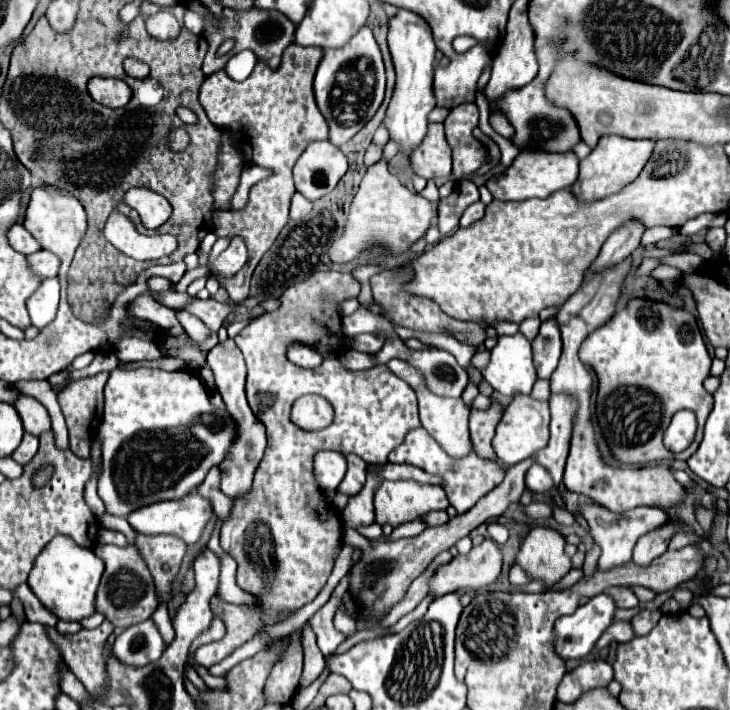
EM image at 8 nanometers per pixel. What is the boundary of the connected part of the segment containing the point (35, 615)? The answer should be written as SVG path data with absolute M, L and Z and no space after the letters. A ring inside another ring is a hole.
M19 585L15 591L13 591L15 597L21 599L23 607L25 607L25 615L27 615L27 621L33 621L33 623L41 623L41 625L47 625L47 627L55 627L57 625L57 617L53 617L53 613L49 613L41 601L33 595L33 591L29 589L29 585Z

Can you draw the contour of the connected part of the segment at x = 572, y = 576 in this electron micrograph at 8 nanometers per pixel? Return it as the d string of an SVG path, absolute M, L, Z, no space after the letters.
M572 568L569 573L550 588L550 590L563 590L569 588L577 583L578 579L580 579L580 569Z

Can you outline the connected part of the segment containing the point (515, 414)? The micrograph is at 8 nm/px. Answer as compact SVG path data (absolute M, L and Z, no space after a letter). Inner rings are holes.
M517 395L513 401L507 405L499 425L497 433L493 437L493 451L505 465L515 465L539 449L545 447L549 441L549 403L533 399L531 395Z

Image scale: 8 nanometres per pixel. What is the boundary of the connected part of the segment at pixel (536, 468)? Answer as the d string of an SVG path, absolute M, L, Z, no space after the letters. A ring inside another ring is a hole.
M535 463L529 471L527 471L527 477L525 477L525 483L531 491L535 493L547 493L551 487L553 487L553 479L549 475L549 471L545 467L541 467L539 463Z

